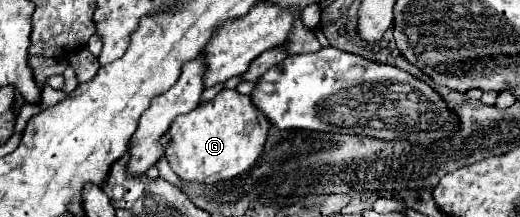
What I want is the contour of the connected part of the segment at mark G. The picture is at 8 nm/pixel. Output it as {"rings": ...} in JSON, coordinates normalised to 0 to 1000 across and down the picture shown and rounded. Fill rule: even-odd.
{"rings":[[[425,415],[413,461],[344,535],[310,654],[317,654],[317,728],[344,820],[413,848],[421,829],[452,820],[487,765],[510,682],[513,599],[517,553],[483,488],[479,442],[463,442],[452,415]]]}

